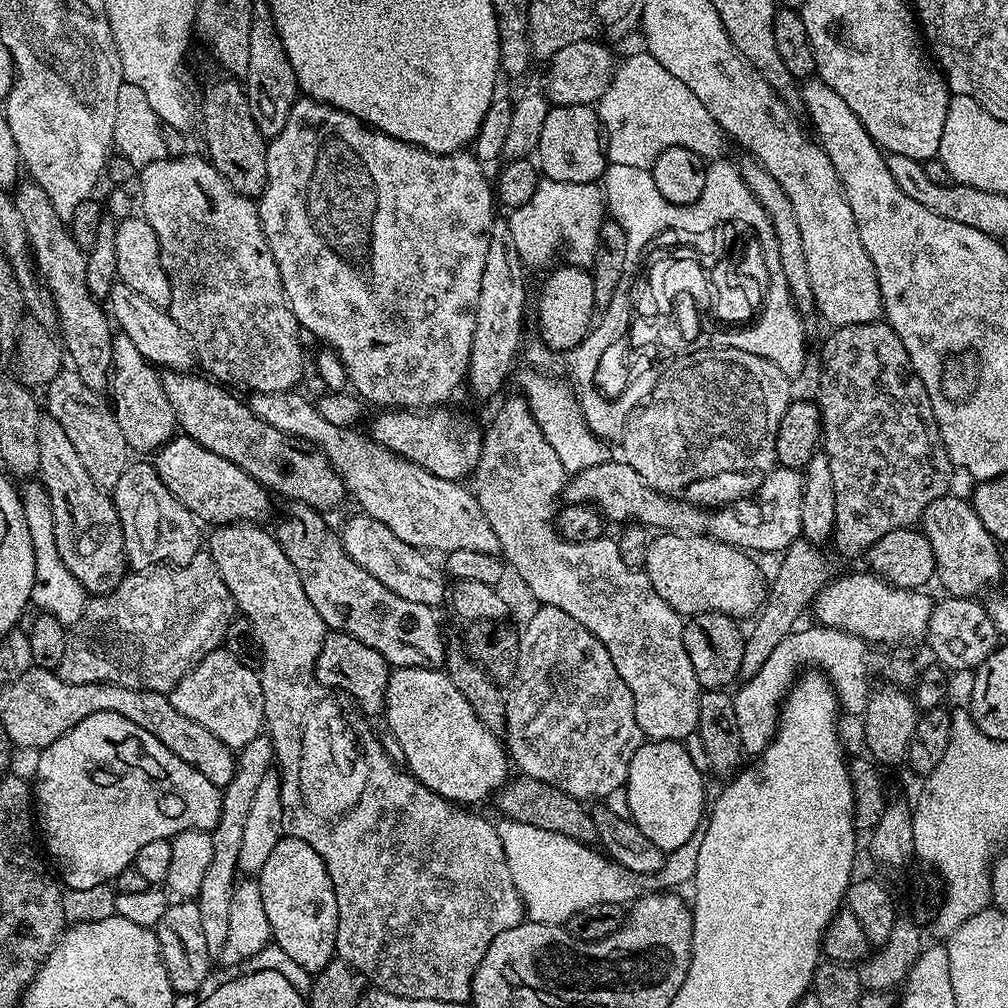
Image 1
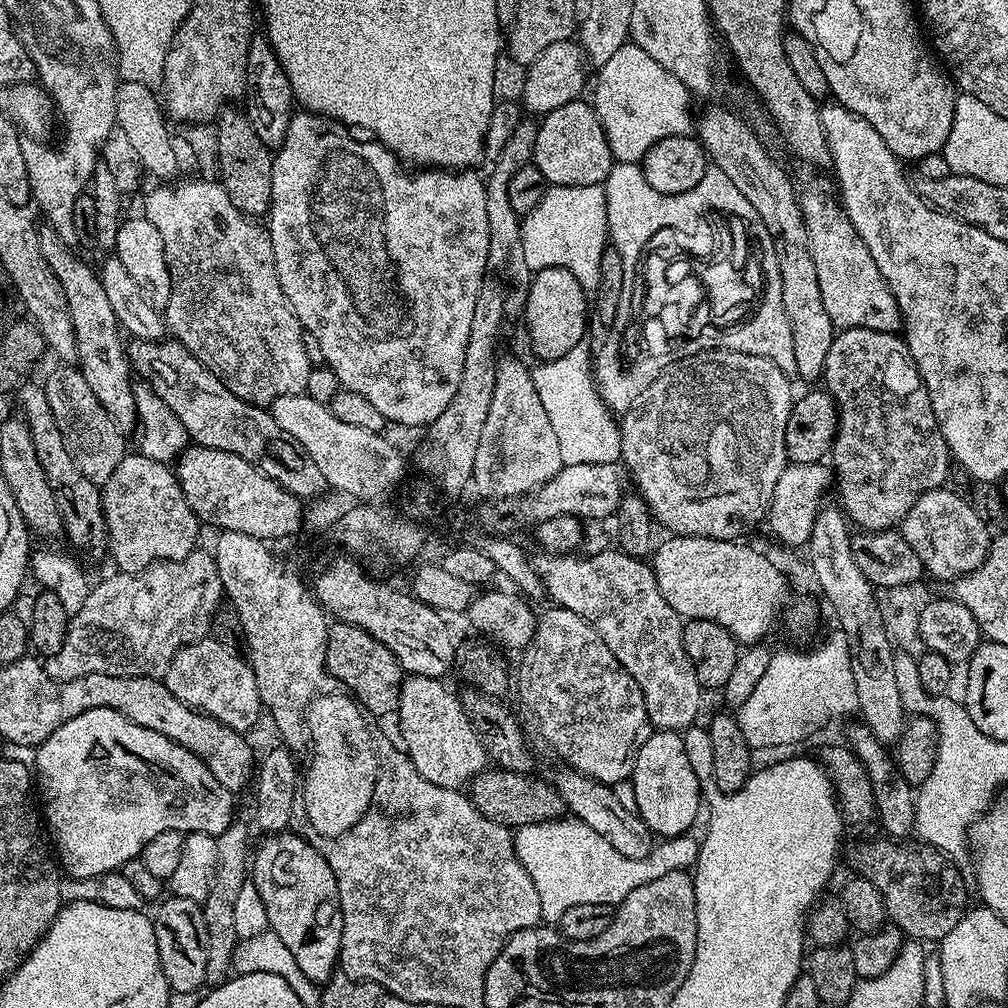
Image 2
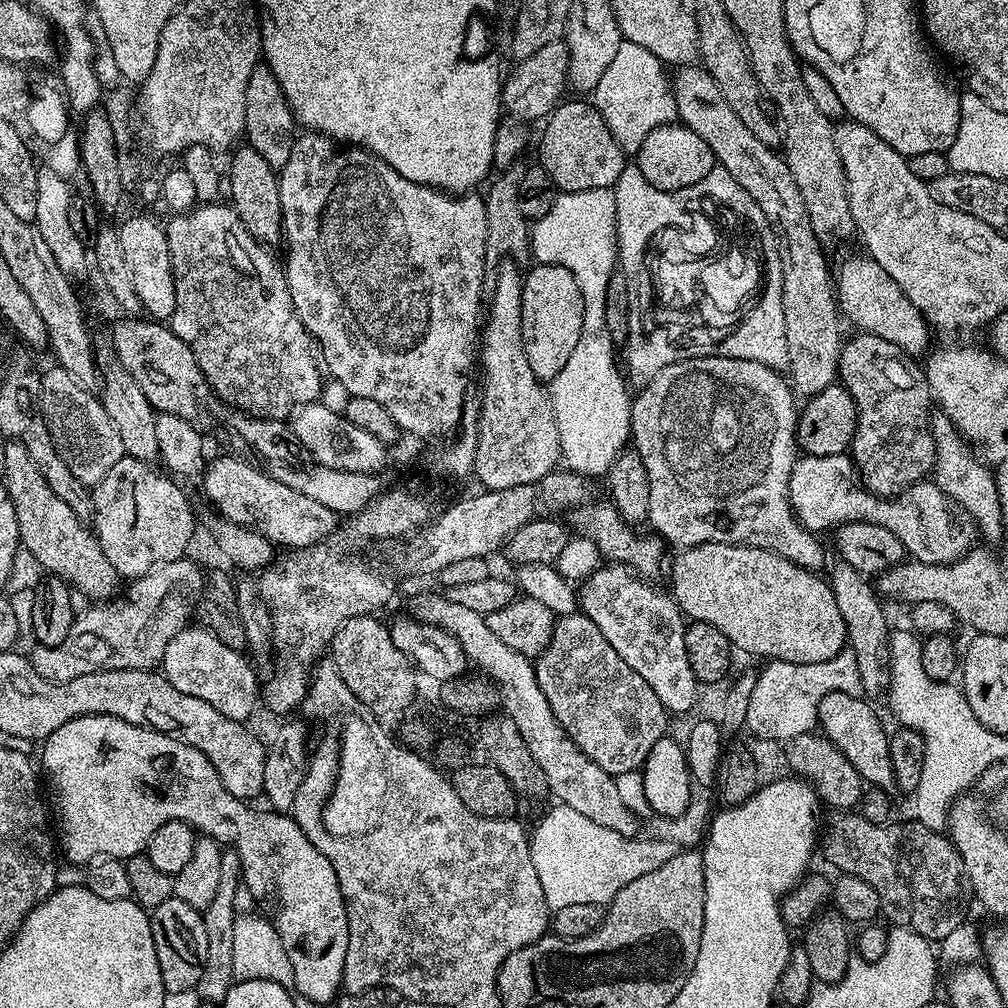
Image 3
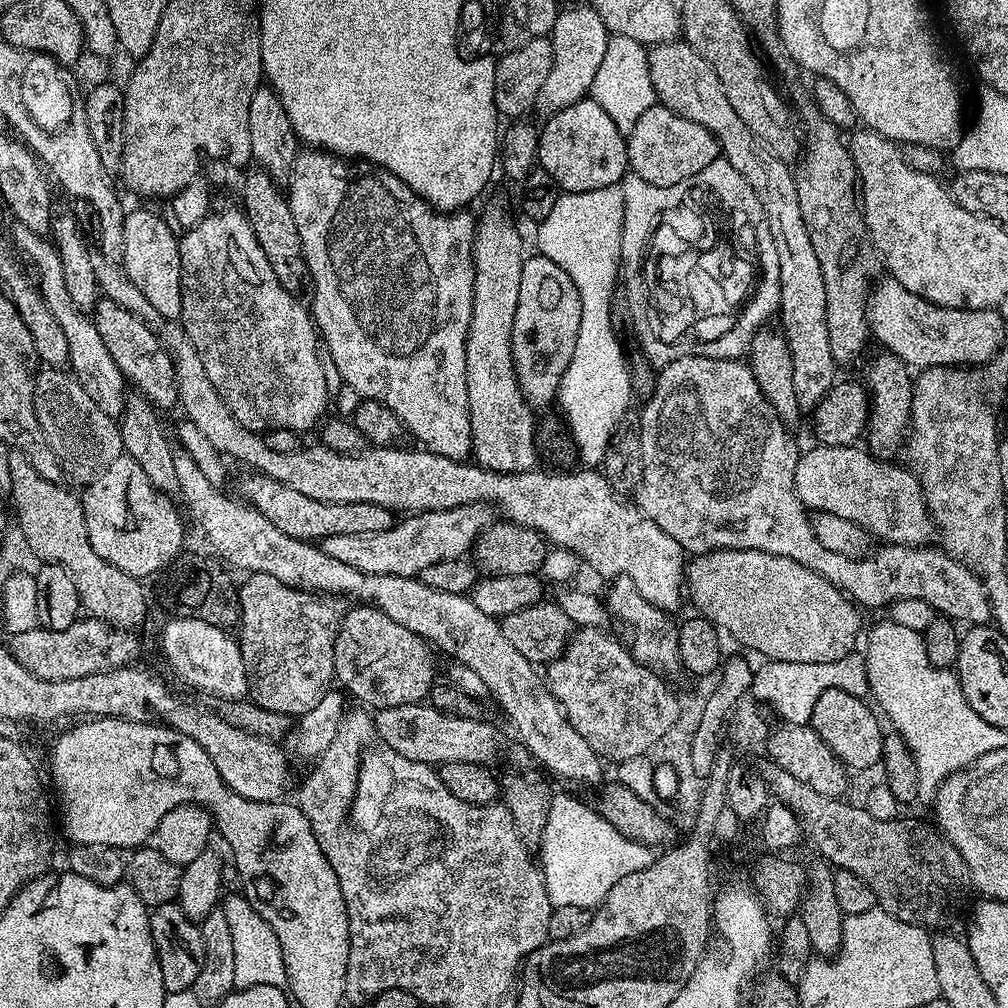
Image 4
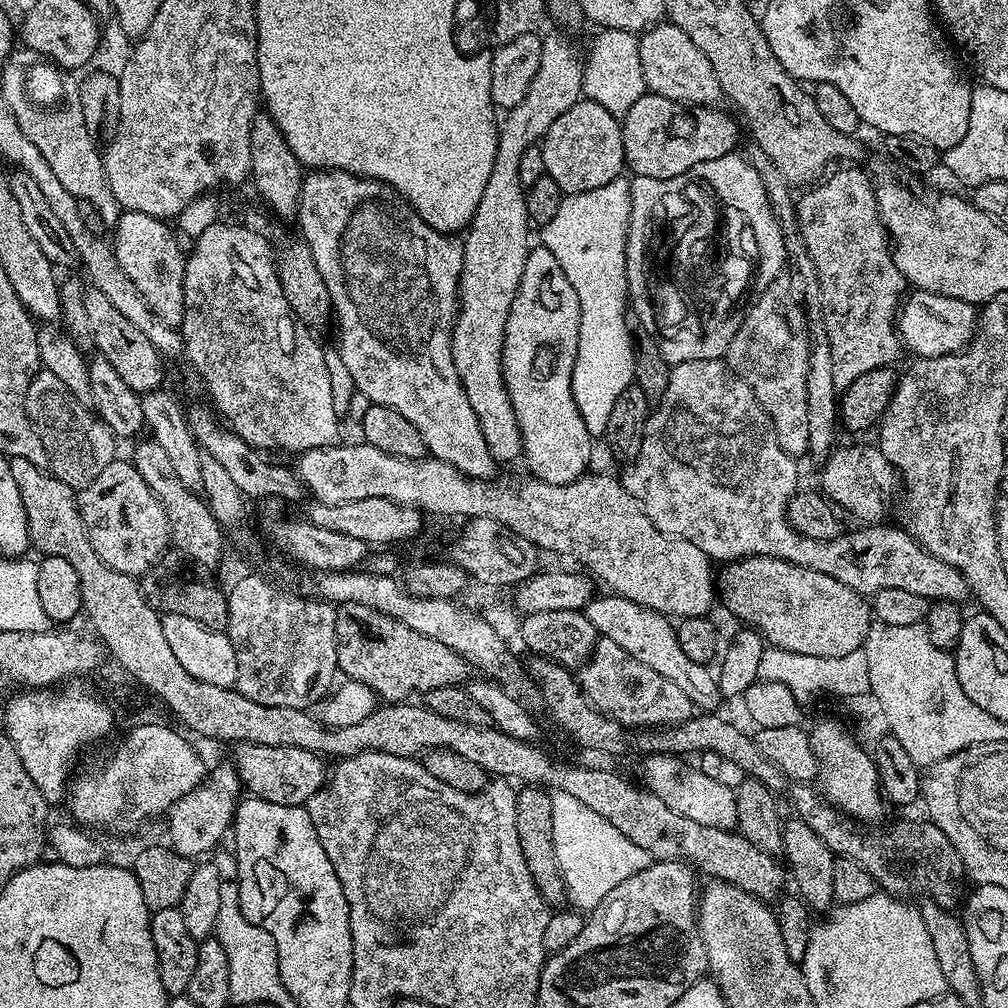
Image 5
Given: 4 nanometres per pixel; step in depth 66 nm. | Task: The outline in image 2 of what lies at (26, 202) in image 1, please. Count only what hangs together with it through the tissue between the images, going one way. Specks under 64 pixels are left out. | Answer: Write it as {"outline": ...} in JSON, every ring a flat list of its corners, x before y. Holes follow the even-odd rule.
{"outline":[[50,227,40,228,40,241,42,254,45,255,46,262,50,262,50,270,54,270,66,294,66,306,70,306,70,322,74,322,76,354,82,378,86,378,86,386,94,390,94,398,102,402,106,414,112,416,117,430,122,434,128,434,128,431,131,428,135,429,138,424,134,371,128,362,126,340,122,335,120,323,114,318,114,309,106,299,106,290,102,290,97,269,91,268,86,261,79,260,72,253,70,245,62,242,62,238,58,238,58,234]]}

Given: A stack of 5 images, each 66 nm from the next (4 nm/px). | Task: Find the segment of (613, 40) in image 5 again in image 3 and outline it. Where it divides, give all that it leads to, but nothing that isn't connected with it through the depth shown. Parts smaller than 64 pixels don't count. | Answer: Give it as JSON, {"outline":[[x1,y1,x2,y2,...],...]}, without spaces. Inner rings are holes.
{"outline":[[621,42,618,54,606,66,606,74,594,89,594,107,602,114,610,134,620,143,625,154,634,154,642,146,646,134,677,119,676,103,665,65,646,50,646,46]]}

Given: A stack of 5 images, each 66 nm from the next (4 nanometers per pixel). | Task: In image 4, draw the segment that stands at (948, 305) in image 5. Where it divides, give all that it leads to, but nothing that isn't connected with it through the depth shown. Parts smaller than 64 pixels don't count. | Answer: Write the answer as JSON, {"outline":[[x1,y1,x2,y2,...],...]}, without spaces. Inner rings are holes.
{"outline":[[891,278,881,279,873,287,868,306,868,326,871,337,883,346,889,353,896,356,901,363,912,370,926,368,947,368,949,366,983,366,1005,347,1004,324,1005,317,996,308,979,308,970,311,969,308,942,308,931,304,929,300,918,298,918,294,910,294]]}

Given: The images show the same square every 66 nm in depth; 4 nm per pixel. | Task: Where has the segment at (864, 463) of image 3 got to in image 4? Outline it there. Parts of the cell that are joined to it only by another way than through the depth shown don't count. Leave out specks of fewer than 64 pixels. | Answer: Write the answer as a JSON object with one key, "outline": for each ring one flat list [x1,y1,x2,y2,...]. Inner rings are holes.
{"outline":[[881,352,868,366,866,387,870,397,870,415,866,429,867,447,872,455,891,461,895,452,905,447,912,423,912,390,914,376,896,356]]}

